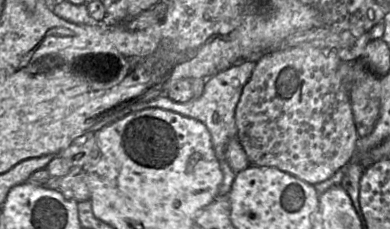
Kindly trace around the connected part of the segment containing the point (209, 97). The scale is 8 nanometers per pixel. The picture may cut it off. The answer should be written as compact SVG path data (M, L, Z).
M244 60L211 76L205 80L202 95L199 98L192 99L186 103L174 102L168 96L161 96L154 100L136 103L139 107L141 106L141 109L160 108L176 112L183 116L196 119L207 127L211 135L215 156L223 173L223 182L220 186L218 197L228 196L236 176L236 173L232 170L226 160L225 151L228 141L233 137L237 137L238 130L235 123L236 106L239 102L242 90L250 79L255 66L256 62Z

